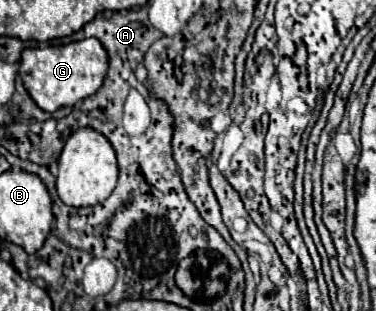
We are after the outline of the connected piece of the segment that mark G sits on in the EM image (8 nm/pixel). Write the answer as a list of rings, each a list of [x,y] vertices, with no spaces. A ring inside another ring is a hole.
[[[97,39],[73,41],[61,47],[45,47],[45,49],[25,49],[19,61],[19,75],[31,99],[43,111],[57,111],[61,107],[71,107],[77,101],[93,95],[107,73],[107,51]]]

